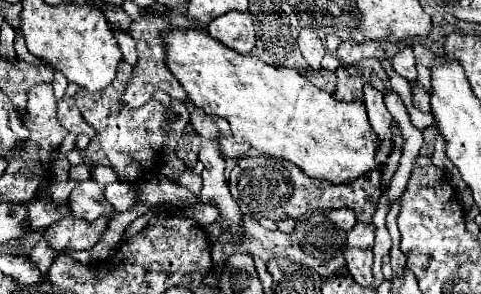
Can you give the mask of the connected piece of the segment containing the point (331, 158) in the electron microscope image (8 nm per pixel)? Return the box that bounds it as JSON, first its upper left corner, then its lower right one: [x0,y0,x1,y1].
[165,29,379,183]

